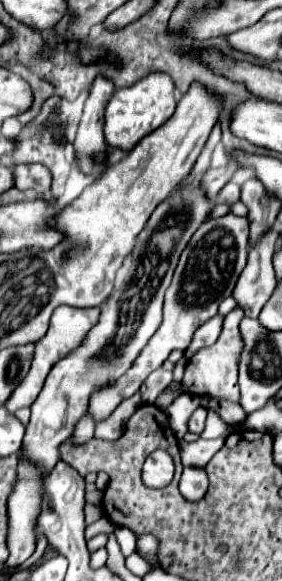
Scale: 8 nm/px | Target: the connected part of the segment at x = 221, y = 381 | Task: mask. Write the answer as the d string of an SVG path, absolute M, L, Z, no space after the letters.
M234 308L226 320L224 320L224 328L222 334L218 338L216 344L198 350L186 370L184 370L184 378L176 388L166 388L158 398L156 398L156 406L166 410L168 404L172 400L176 400L176 396L180 394L204 394L204 396L212 396L212 398L220 398L220 400L230 400L230 402L238 402L240 394L238 394L238 360L240 360L240 352L242 352L242 336L240 336L240 320L242 320L244 312L242 308Z

